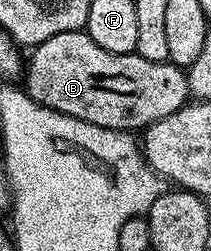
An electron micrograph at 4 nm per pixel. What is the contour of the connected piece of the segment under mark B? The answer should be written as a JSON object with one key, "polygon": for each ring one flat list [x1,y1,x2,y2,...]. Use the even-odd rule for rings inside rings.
{"polygon":[[85,30,53,34,53,38,34,45,32,52,35,53,29,56,25,64,27,95,41,106,81,118,81,122,93,122,93,126,122,132,135,128,146,130,150,124,156,124,161,118,169,118,169,114,181,110,191,96,186,71,176,64,165,60,153,62,149,58,141,58,136,51,125,54,110,52,105,50,105,46,97,46]]}

